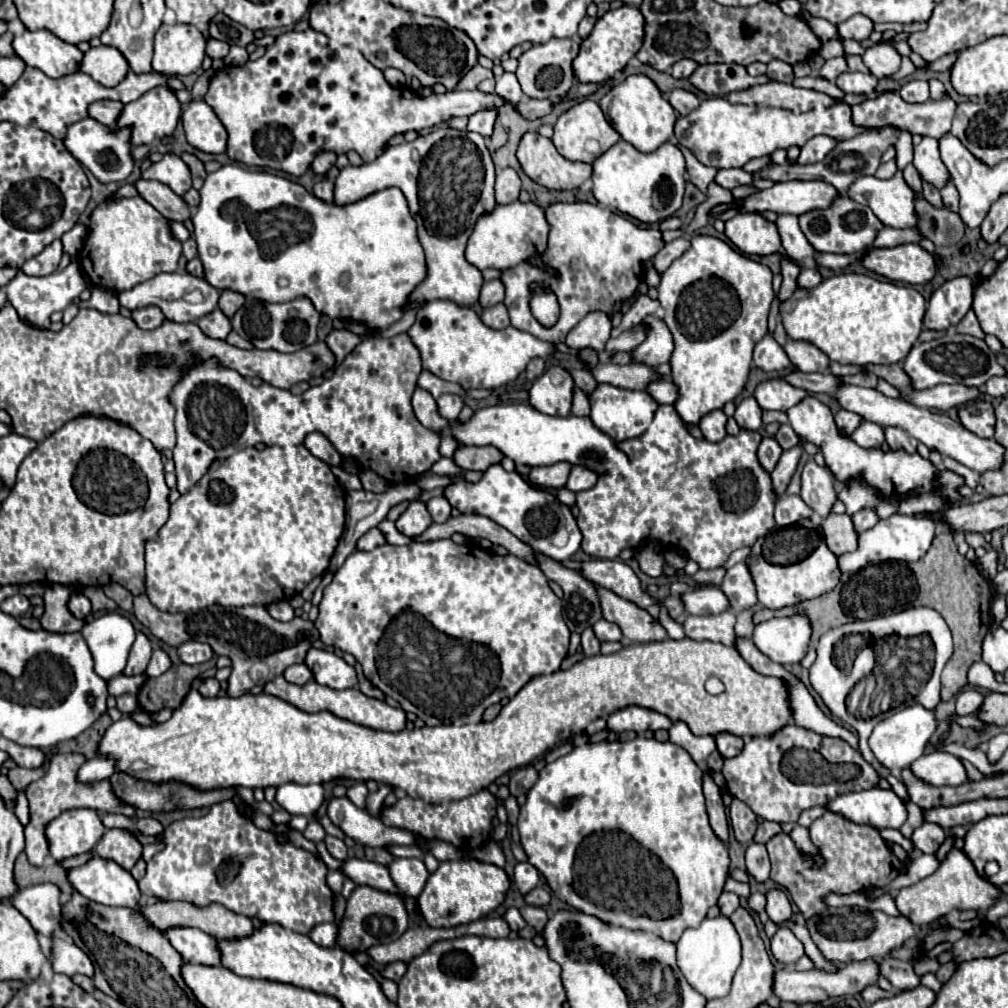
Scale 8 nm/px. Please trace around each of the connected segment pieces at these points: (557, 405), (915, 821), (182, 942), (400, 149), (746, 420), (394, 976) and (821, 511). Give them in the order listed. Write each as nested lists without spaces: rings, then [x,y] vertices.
[[[553,366],[539,376],[529,390],[529,404],[549,416],[569,416],[573,404],[573,376],[561,368]]]
[[[910,800],[906,802],[906,808],[908,817],[899,830],[903,836],[910,839],[914,830],[923,824],[924,818],[922,816],[922,809]]]
[[[175,926],[165,930],[167,940],[171,946],[191,964],[205,964],[205,966],[219,966],[219,954],[215,946],[215,938],[205,934],[197,928]]]
[[[443,126],[425,136],[417,136],[413,142],[389,146],[385,154],[373,162],[345,166],[335,180],[335,202],[351,204],[389,186],[401,188],[417,222],[419,242],[425,250],[429,268],[425,282],[411,294],[409,308],[439,298],[457,302],[459,306],[475,306],[479,302],[483,278],[481,272],[465,260],[463,252],[475,220],[497,204],[493,182],[495,166],[485,138],[477,132]]]
[[[753,396],[745,398],[737,406],[733,418],[737,420],[739,428],[743,428],[743,430],[759,430],[763,426],[763,422],[761,422],[761,406],[757,404],[757,400]]]
[[[393,962],[393,964],[387,964],[387,966],[381,970],[381,976],[399,982],[401,976],[405,974],[405,970],[407,970],[407,964],[405,964],[405,962]]]
[[[809,458],[801,472],[801,498],[805,504],[809,504],[821,518],[825,518],[831,512],[831,506],[835,502],[835,490],[833,490],[833,478],[827,472],[827,468],[819,466],[813,458]]]

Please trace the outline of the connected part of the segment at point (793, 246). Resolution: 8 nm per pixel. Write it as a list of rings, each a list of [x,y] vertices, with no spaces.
[[[785,214],[777,218],[777,228],[781,234],[783,250],[789,254],[789,258],[801,262],[815,256],[815,248],[807,242],[807,238],[801,234],[801,228],[797,226],[797,216]]]

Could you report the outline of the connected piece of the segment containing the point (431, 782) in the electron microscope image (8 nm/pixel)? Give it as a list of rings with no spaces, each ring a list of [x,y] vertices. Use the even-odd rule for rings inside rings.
[[[691,638],[683,640],[663,640],[647,644],[629,644],[615,654],[597,654],[583,658],[569,670],[557,670],[549,676],[537,676],[527,682],[515,698],[511,698],[491,722],[463,724],[463,726],[425,726],[415,730],[403,730],[397,734],[371,730],[349,720],[337,718],[331,712],[309,714],[289,702],[271,694],[243,694],[241,698],[217,696],[203,698],[197,690],[191,690],[183,704],[173,712],[173,716],[157,726],[139,726],[129,716],[113,722],[101,744],[99,752],[113,756],[117,768],[129,772],[143,780],[167,782],[179,780],[187,782],[199,790],[229,788],[229,786],[249,786],[267,788],[281,786],[285,782],[311,784],[329,782],[335,778],[353,778],[359,782],[377,780],[393,788],[405,790],[413,798],[423,798],[427,802],[461,800],[487,788],[495,778],[515,768],[527,766],[545,754],[551,746],[561,740],[569,740],[573,734],[581,732],[589,722],[597,718],[609,718],[615,710],[625,706],[643,706],[669,716],[671,720],[683,720],[697,736],[717,736],[719,732],[729,732],[735,736],[769,736],[785,726],[791,718],[785,686],[779,678],[757,674],[737,652],[717,642],[697,642]],[[715,676],[723,682],[725,692],[711,696],[705,690],[705,682]]]

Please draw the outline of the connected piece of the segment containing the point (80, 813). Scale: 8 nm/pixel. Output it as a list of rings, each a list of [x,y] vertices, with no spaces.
[[[87,808],[65,810],[59,818],[49,822],[49,830],[45,830],[49,838],[49,852],[55,860],[93,850],[103,832],[105,826],[99,814]]]

